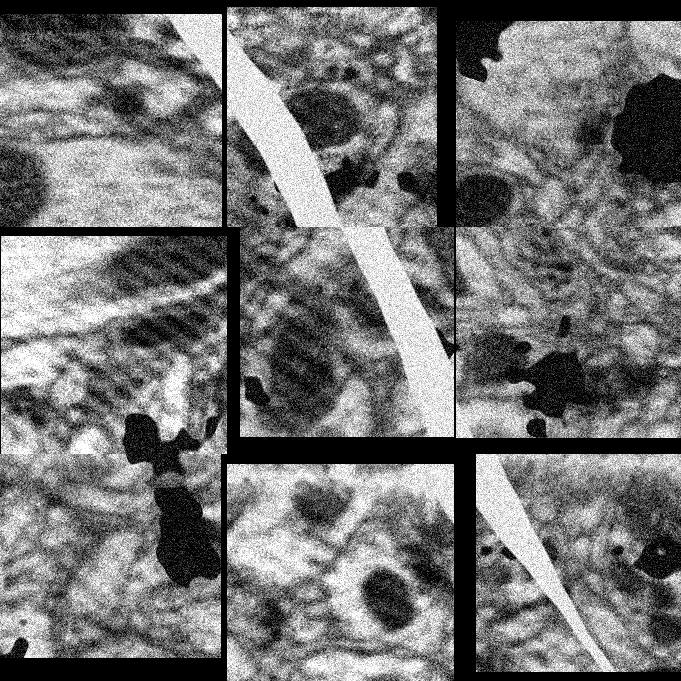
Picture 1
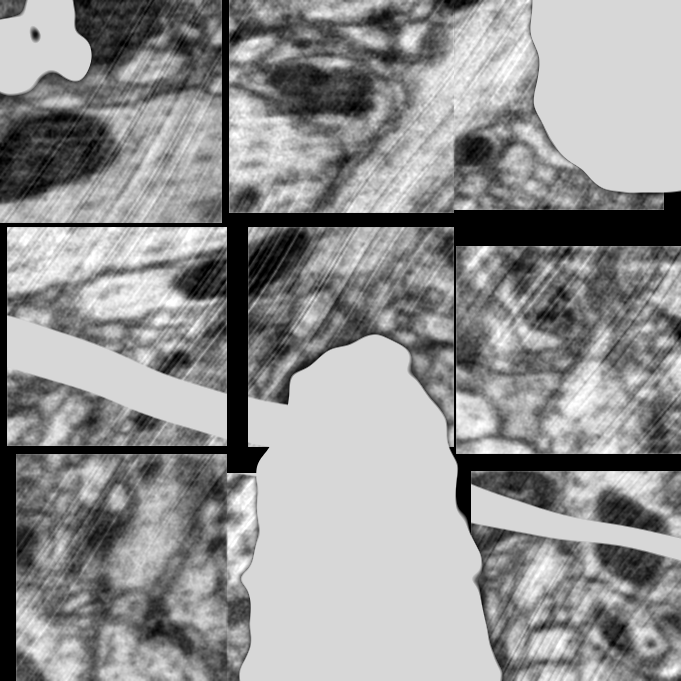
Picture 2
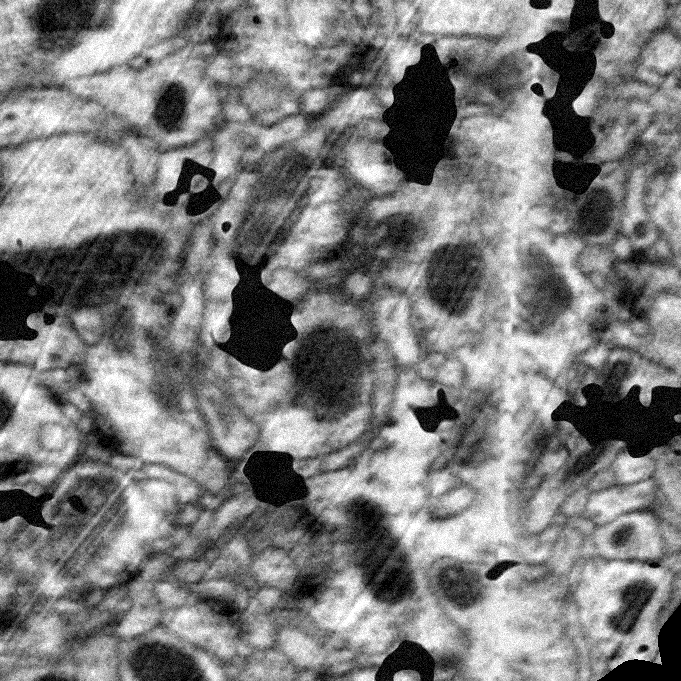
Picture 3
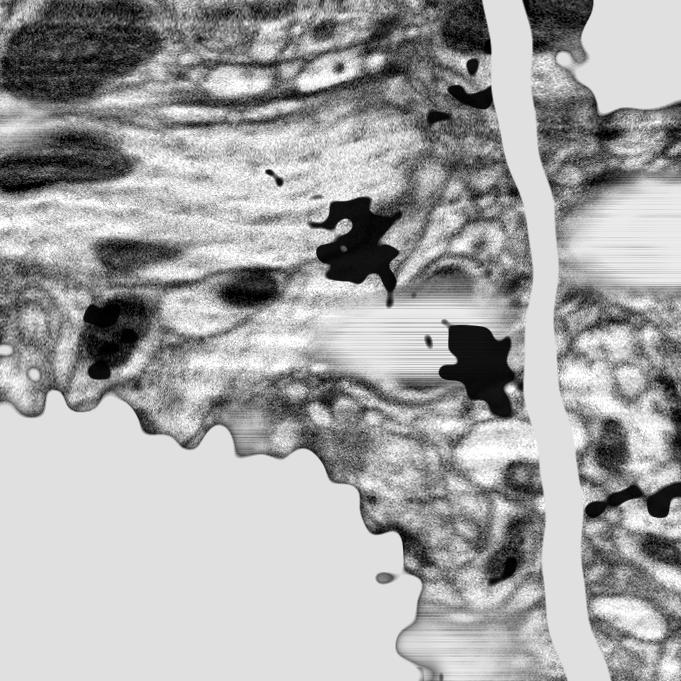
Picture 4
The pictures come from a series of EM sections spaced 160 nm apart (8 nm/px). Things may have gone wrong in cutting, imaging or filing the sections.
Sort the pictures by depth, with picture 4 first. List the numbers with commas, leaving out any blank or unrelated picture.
4, 2, 1, 3

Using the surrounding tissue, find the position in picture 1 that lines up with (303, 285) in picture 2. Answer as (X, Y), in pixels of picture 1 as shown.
(260, 310)

